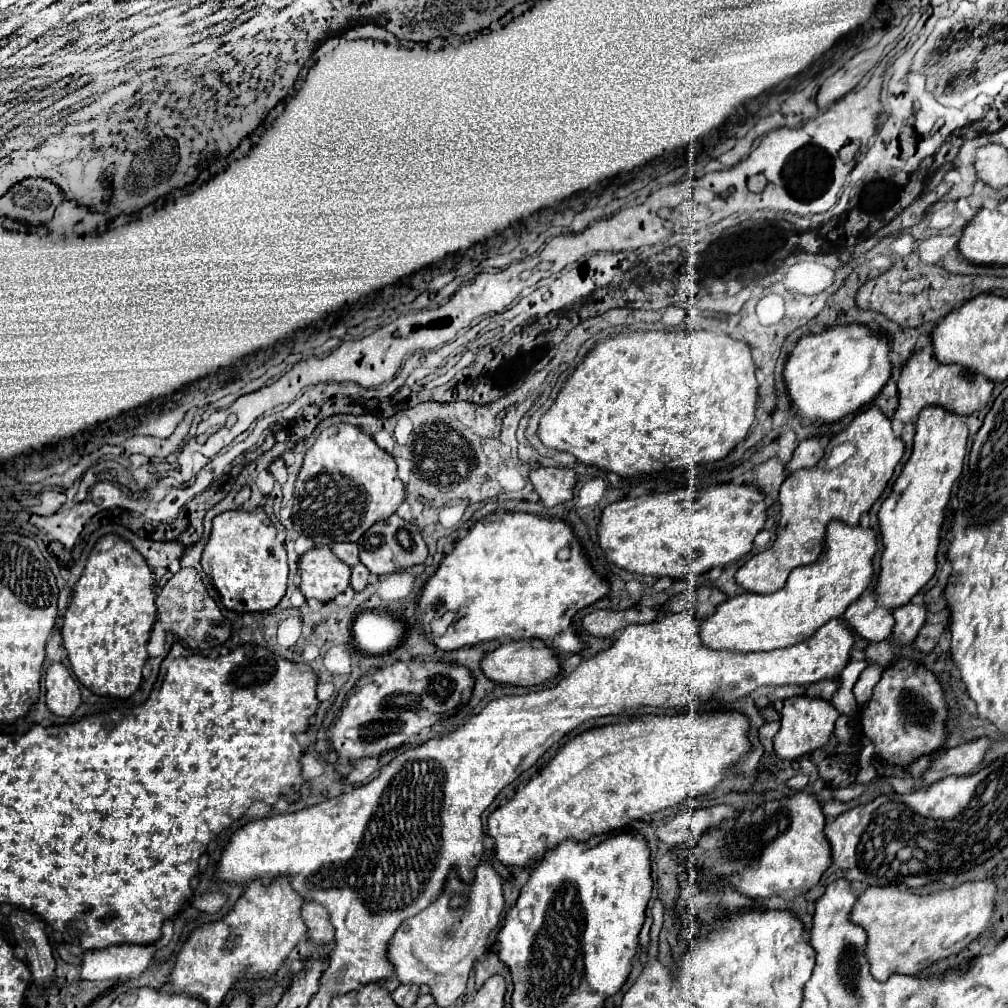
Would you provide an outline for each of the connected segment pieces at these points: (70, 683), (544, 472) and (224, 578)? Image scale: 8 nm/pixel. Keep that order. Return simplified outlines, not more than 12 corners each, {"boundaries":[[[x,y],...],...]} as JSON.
{"boundaries":[[[60,662],[46,670],[46,704],[56,716],[80,706],[78,684]],[[536,468],[528,478],[546,508],[568,502],[572,468]],[[264,510],[212,520],[202,570],[236,612],[272,610],[286,550]]]}

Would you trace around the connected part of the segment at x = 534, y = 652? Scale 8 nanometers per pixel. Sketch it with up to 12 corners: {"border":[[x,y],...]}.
{"border":[[542,640],[508,642],[480,660],[488,680],[536,686],[560,674]]}

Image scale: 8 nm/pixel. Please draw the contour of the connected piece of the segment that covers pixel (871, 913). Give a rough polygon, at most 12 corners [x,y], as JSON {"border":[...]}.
{"border":[[992,878],[870,886],[852,922],[872,976],[918,974],[992,924]]}

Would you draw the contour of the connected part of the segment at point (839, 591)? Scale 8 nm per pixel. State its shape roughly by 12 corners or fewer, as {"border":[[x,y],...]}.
{"border":[[826,526],[824,552],[772,596],[732,596],[708,648],[768,652],[844,616],[874,578],[872,528]]}

